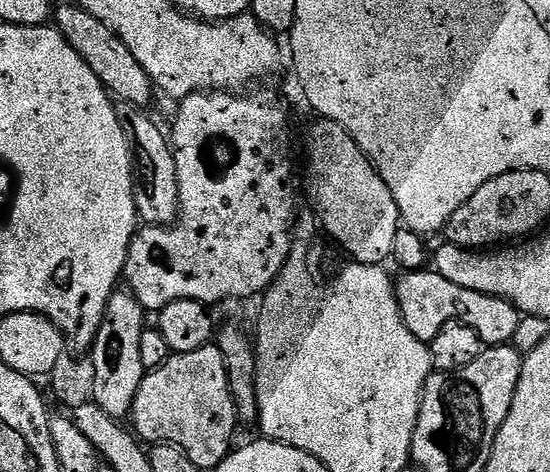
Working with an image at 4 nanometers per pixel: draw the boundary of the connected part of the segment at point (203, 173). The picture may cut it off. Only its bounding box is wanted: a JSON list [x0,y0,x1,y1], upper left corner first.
[123,90,299,312]

